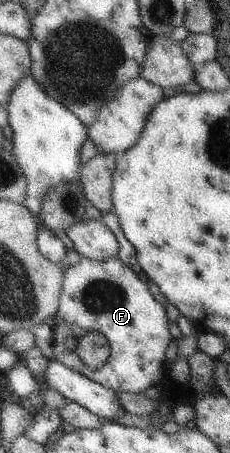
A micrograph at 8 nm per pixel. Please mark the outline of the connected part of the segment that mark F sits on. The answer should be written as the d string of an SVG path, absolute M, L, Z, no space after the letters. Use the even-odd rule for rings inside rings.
M119 257L106 261L82 258L79 263L65 270L66 284L63 289L62 306L52 320L56 336L54 356L57 360L116 391L141 394L153 387L165 391L172 387L174 382L170 376L172 365L167 362L169 346L175 340L171 332L171 316L165 304L161 304L151 292L149 283L141 280L141 276ZM90 333L102 333L112 344L110 361L98 369L87 364L79 352L82 340Z

